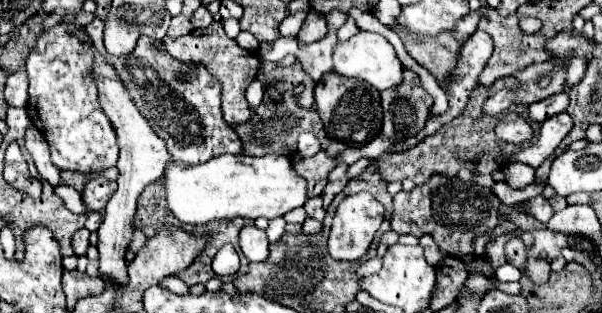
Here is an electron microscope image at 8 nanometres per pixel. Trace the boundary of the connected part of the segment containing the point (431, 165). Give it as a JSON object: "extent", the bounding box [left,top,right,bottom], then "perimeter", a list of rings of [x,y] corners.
{"extent":[371,76,519,186],"perimeter":[[[507,76],[497,80],[491,88],[481,88],[477,86],[467,102],[467,108],[461,116],[457,116],[453,122],[445,124],[439,132],[433,136],[427,136],[423,142],[417,146],[401,152],[401,154],[381,154],[379,158],[371,160],[371,168],[381,174],[385,182],[395,182],[395,180],[413,180],[417,186],[429,182],[433,174],[445,174],[445,176],[455,176],[459,168],[469,168],[473,174],[491,174],[493,170],[501,170],[505,164],[509,164],[509,154],[519,150],[519,146],[503,142],[495,136],[495,126],[499,122],[499,116],[485,116],[481,110],[481,104],[485,96],[491,94],[493,88],[507,88],[513,86],[517,88],[517,80]]]}

